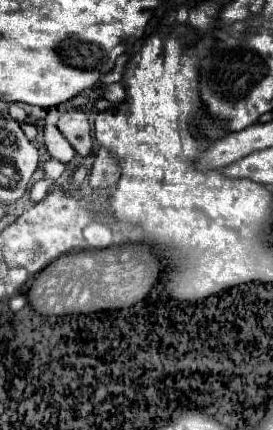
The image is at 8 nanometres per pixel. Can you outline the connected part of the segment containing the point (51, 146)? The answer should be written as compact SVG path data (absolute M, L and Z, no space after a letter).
M54 125L44 127L44 143L50 157L63 164L69 163L76 155L73 147Z

